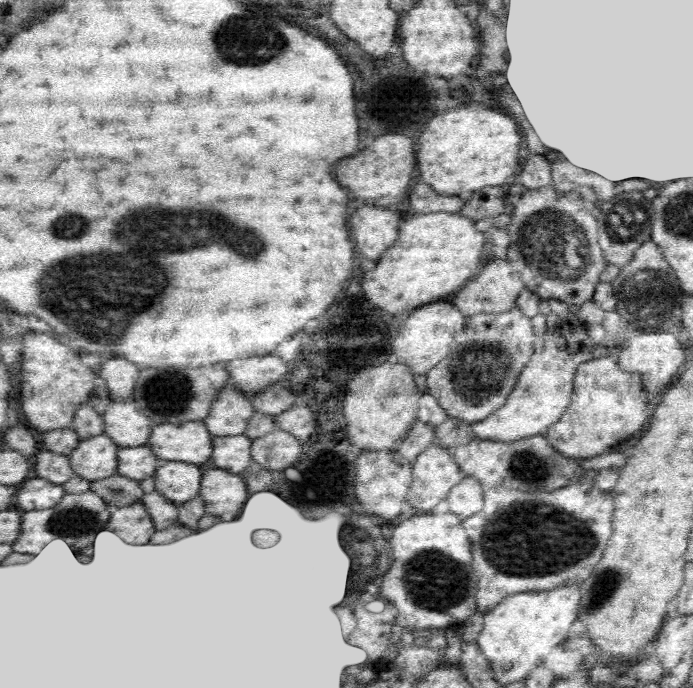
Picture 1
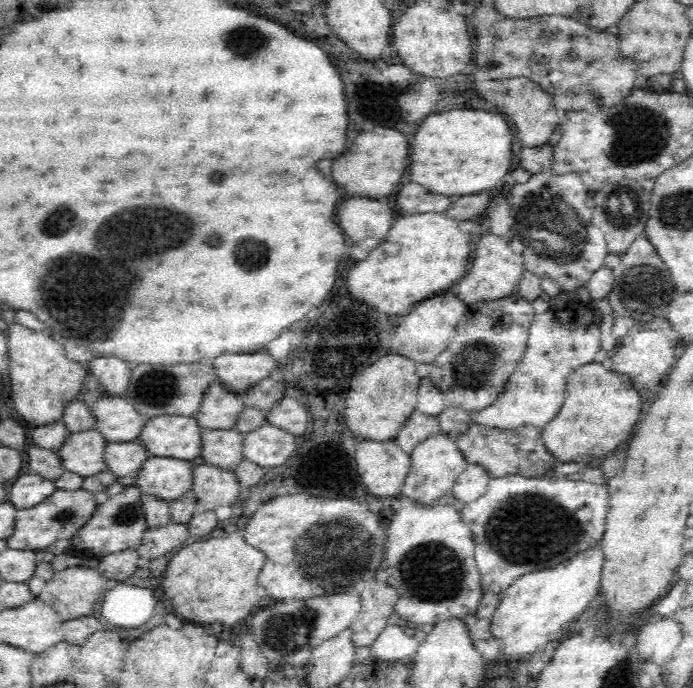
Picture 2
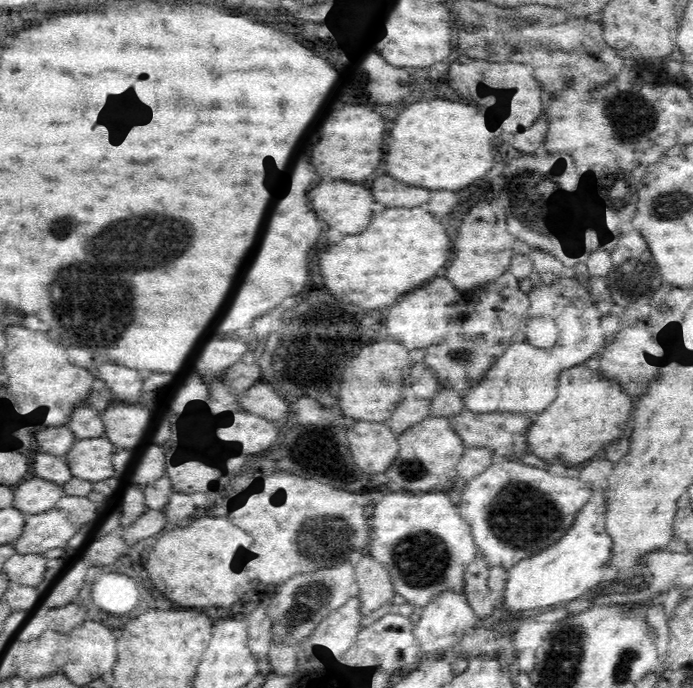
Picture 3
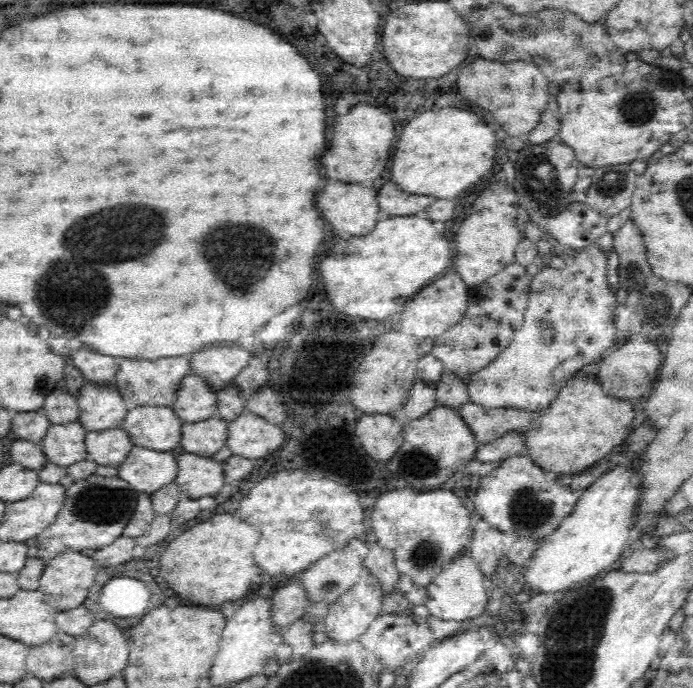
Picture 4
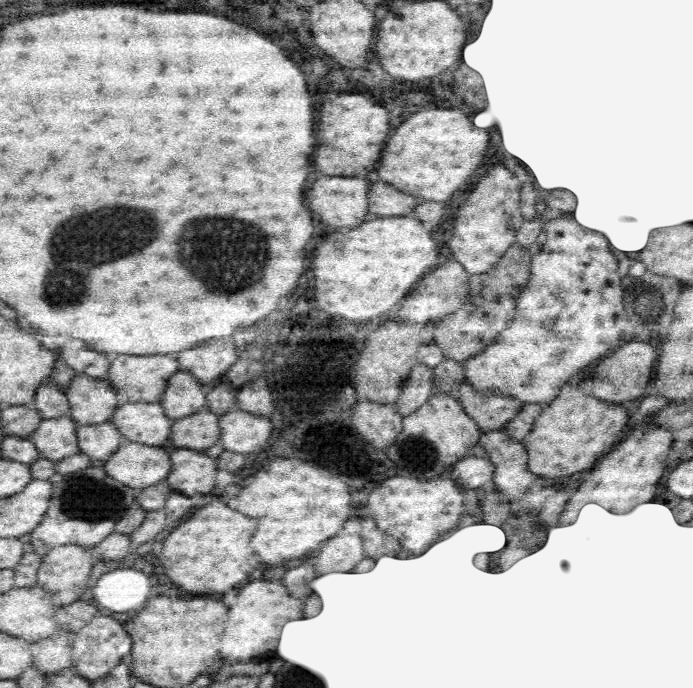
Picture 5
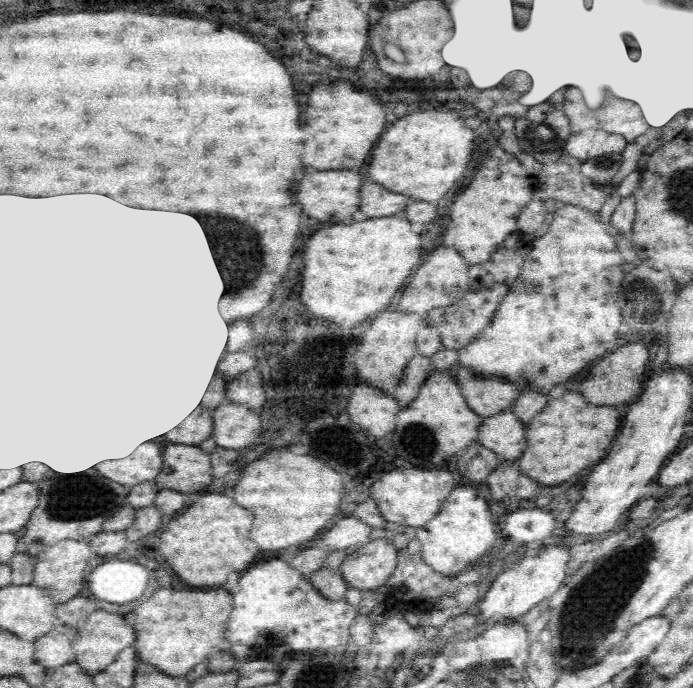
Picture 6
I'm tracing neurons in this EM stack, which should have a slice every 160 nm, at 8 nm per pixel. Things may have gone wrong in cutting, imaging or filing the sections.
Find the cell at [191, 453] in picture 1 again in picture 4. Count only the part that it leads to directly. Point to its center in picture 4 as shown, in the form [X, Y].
[153, 427]

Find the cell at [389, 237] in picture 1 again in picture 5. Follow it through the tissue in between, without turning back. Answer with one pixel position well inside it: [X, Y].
[340, 201]

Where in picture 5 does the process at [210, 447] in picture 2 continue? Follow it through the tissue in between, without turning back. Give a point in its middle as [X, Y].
[200, 431]

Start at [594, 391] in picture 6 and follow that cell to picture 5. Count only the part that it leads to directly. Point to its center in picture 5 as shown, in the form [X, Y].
[623, 377]

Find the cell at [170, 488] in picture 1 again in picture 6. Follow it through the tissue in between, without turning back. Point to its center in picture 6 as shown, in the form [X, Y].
[129, 462]

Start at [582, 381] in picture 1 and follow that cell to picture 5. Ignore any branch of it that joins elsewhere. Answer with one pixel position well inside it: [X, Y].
[570, 436]

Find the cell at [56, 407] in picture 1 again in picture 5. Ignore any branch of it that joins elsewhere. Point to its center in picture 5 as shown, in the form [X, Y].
[10, 362]

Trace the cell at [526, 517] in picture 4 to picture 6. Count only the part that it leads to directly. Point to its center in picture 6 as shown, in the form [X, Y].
[504, 433]

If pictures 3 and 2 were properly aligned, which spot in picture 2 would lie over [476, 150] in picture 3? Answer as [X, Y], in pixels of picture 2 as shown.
[487, 157]

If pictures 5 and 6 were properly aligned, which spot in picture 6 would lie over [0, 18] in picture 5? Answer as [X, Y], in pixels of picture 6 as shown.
[0, 18]

